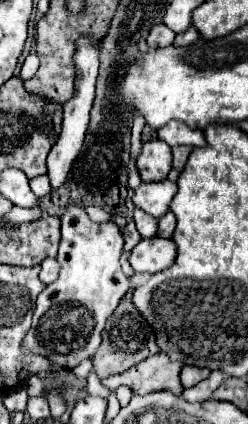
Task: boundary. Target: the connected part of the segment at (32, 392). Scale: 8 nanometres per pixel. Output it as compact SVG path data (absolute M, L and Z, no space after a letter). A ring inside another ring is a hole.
M32 376L32 380L28 380L28 384L24 384L28 396L42 396L46 386L44 386L44 380L40 376Z

